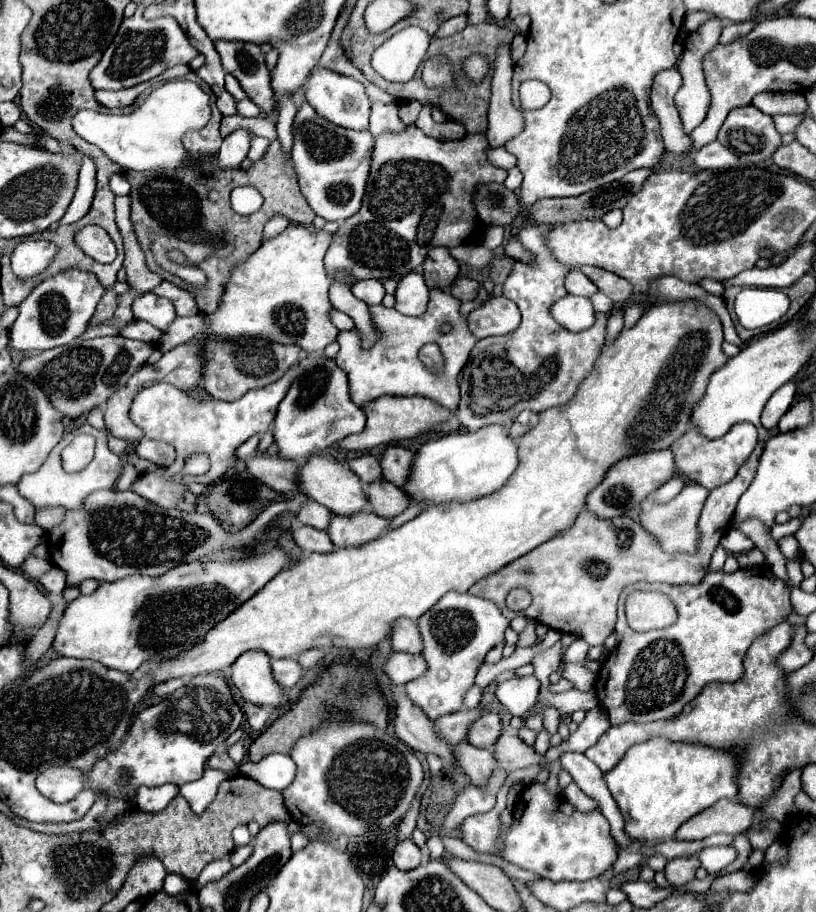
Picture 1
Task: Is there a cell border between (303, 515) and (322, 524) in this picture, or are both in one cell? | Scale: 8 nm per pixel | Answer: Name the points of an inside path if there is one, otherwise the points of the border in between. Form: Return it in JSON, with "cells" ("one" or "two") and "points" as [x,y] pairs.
{"cells":"one","points":[[313,520]]}

